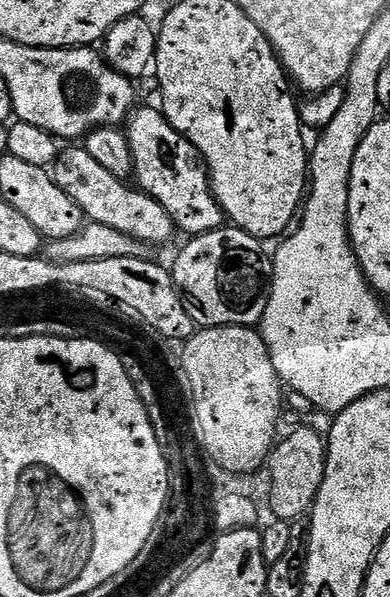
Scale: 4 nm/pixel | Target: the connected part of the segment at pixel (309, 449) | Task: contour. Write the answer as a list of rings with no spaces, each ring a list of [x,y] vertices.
[[[296,428],[288,437],[281,439],[268,456],[268,504],[277,521],[296,522],[300,515],[311,513],[312,503],[324,477],[326,440],[312,428]]]

